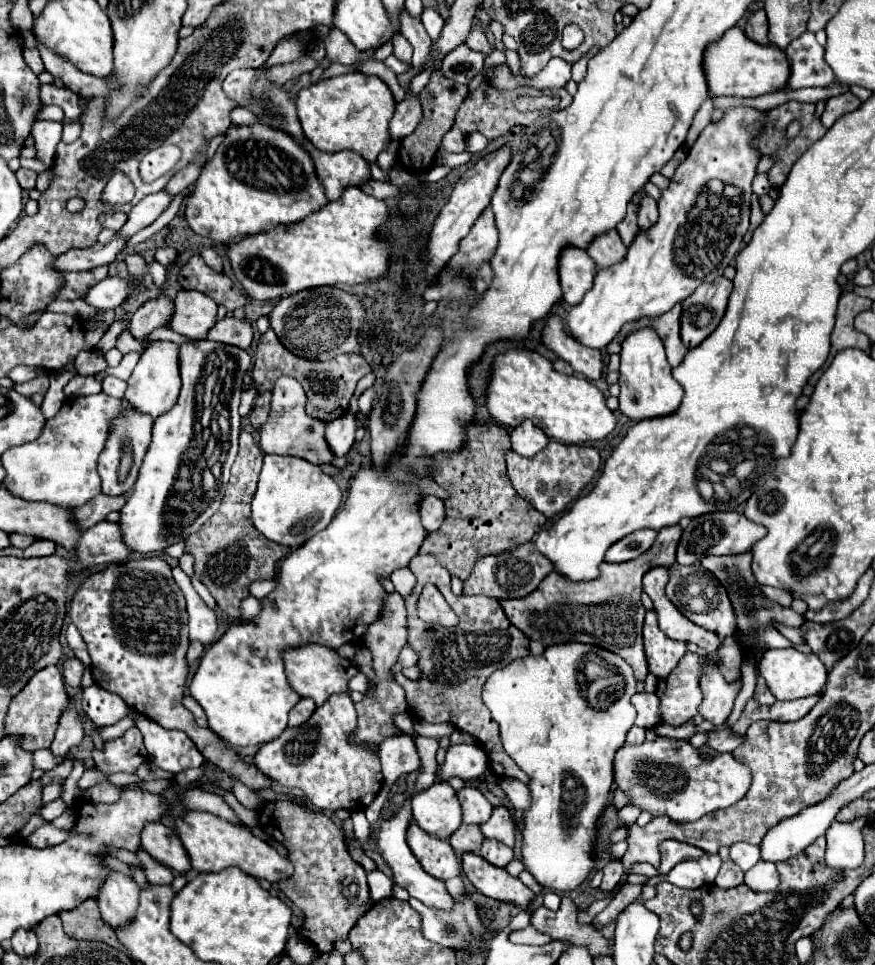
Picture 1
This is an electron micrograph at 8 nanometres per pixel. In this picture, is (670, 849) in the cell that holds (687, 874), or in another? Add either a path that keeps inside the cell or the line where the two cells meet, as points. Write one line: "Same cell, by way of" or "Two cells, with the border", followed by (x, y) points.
Two cells, with the border (658, 873), (666, 875), (675, 866), (677, 866), (677, 864), (680, 864), (681, 862), (687, 860), (697, 860)

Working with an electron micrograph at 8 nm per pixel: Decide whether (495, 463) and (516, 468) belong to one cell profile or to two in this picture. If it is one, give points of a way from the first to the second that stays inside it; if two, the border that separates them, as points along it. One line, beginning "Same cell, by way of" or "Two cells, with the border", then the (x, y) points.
Two cells, with the border (512, 449), (506, 455), (506, 471), (513, 488), (521, 498), (528, 500), (548, 519)

